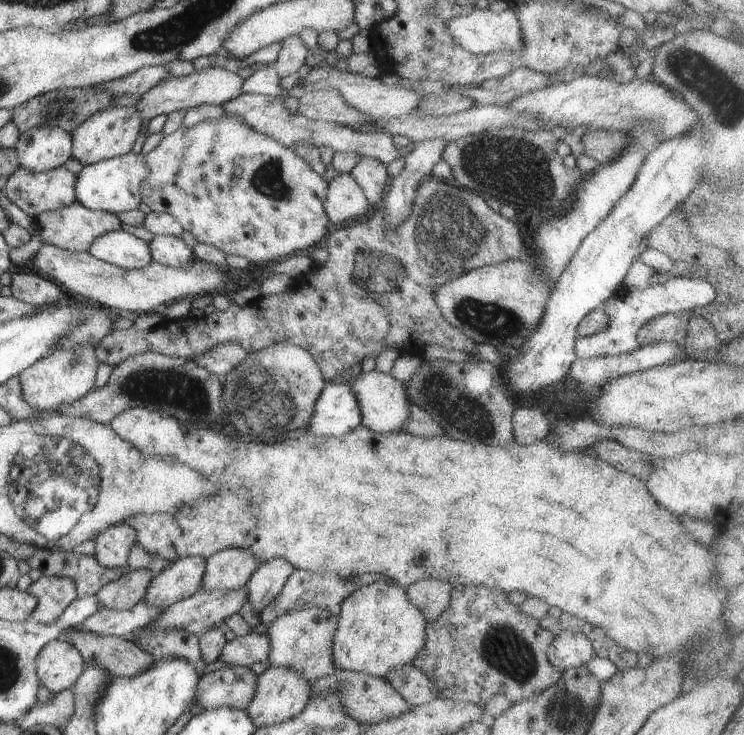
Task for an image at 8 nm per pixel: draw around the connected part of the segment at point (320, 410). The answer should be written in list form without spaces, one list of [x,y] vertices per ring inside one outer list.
[[[330,382],[324,387],[308,423],[312,434],[337,437],[361,424],[358,401],[348,384]]]

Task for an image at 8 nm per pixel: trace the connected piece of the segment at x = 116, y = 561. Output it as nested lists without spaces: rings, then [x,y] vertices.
[[[126,523],[115,524],[96,535],[96,560],[103,567],[118,567],[128,569],[130,547],[137,542],[137,532],[133,526]]]

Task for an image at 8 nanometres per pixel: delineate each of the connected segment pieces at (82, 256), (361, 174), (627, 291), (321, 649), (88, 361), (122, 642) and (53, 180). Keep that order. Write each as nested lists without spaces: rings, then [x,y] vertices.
[[[43,243],[42,247],[38,250],[33,258],[28,262],[29,266],[34,266],[36,270],[40,270],[42,274],[46,274],[51,279],[54,278],[58,284],[62,284],[68,290],[68,293],[72,296],[82,298],[94,302],[99,306],[110,306],[110,308],[118,308],[118,310],[124,311],[127,315],[137,315],[152,313],[162,310],[163,307],[168,304],[172,304],[175,301],[182,300],[184,298],[197,298],[201,297],[205,300],[206,294],[215,290],[222,290],[226,286],[231,286],[232,281],[222,271],[218,270],[218,266],[209,262],[204,262],[197,258],[194,262],[194,266],[188,266],[187,268],[174,268],[161,265],[154,260],[150,261],[144,268],[141,269],[125,269],[101,260],[94,258],[88,251],[65,251]]]
[[[377,156],[362,157],[355,163],[351,170],[352,176],[356,179],[358,186],[368,197],[371,206],[379,206],[384,200],[384,188],[388,184],[388,173],[386,165],[377,159]]]
[[[671,276],[664,284],[648,286],[643,289],[628,288],[628,280],[623,284],[621,293],[616,292],[607,298],[599,308],[607,314],[608,326],[599,333],[587,337],[577,337],[574,352],[580,358],[614,356],[637,349],[641,344],[638,342],[637,333],[640,328],[652,318],[659,315],[675,312],[692,311],[710,304],[717,295],[714,285],[706,279],[691,278],[684,276]]]
[[[309,606],[298,611],[286,611],[268,626],[262,627],[271,642],[268,660],[274,666],[287,666],[292,670],[300,671],[309,682],[334,674],[338,670],[333,659],[333,638],[337,631],[337,620],[337,611],[321,609],[315,606]]]
[[[80,343],[74,345],[71,349],[54,349],[48,356],[35,362],[26,370],[19,374],[24,400],[36,411],[44,412],[58,410],[61,405],[66,406],[68,403],[73,403],[75,400],[82,398],[87,392],[92,391],[94,382],[96,382],[96,370],[100,363],[97,357],[98,344]]]
[[[65,629],[65,640],[74,645],[86,663],[96,665],[112,677],[132,677],[145,671],[155,660],[125,637],[95,635]]]
[[[63,165],[41,173],[35,173],[20,166],[8,178],[2,192],[10,199],[10,202],[20,207],[20,210],[36,218],[40,213],[53,211],[76,201],[76,179],[77,176]]]

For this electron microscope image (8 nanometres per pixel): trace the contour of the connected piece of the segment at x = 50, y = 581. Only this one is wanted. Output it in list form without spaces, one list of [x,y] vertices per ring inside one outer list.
[[[42,575],[27,591],[37,598],[36,608],[30,619],[39,623],[54,622],[77,597],[75,582],[68,577],[47,577]]]

